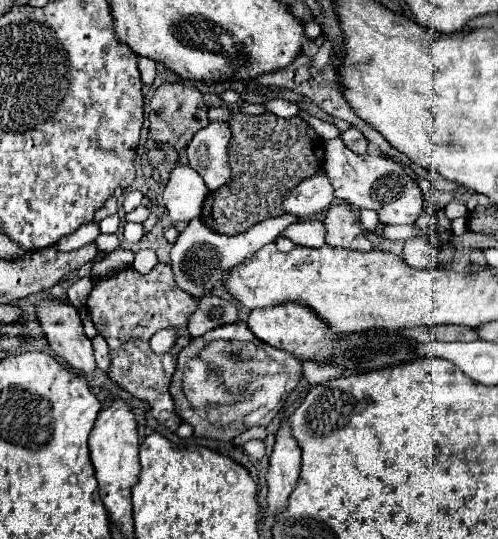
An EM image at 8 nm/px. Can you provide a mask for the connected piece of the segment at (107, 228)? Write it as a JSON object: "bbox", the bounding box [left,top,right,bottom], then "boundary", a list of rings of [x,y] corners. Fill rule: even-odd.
{"bbox":[99,215,119,235],"boundary":[[[109,215],[109,217],[105,217],[105,219],[99,223],[99,227],[101,227],[101,233],[107,233],[107,235],[117,233],[117,229],[119,229],[119,215]]]}

